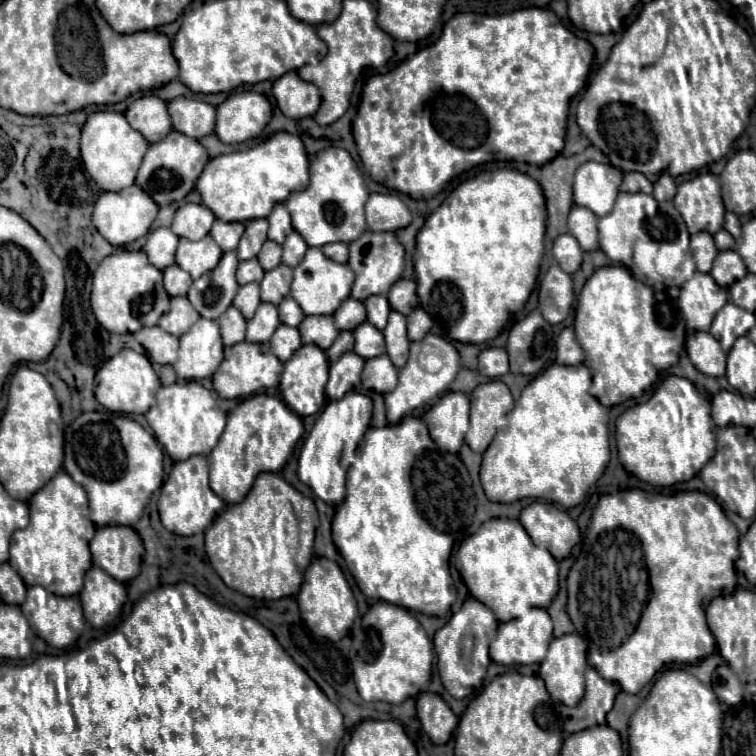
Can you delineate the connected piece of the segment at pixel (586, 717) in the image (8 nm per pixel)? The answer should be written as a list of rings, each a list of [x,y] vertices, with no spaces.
[[[589,667],[585,672],[585,697],[575,707],[559,707],[563,731],[575,733],[593,725],[604,724],[607,711],[613,708],[617,691],[619,687],[615,683],[605,681],[593,667]]]

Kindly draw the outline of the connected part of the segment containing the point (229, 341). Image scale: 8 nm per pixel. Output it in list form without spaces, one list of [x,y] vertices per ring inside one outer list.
[[[229,307],[227,315],[223,315],[223,319],[217,319],[219,327],[221,327],[221,337],[223,337],[223,345],[235,345],[241,343],[245,339],[245,319],[241,315],[241,311],[237,307]]]

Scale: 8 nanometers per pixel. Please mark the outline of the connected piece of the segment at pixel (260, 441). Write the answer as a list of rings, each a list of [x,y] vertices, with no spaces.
[[[257,393],[243,399],[229,415],[219,443],[207,457],[209,485],[225,503],[245,499],[255,477],[263,471],[279,473],[287,463],[293,447],[303,435],[303,421],[279,397]]]

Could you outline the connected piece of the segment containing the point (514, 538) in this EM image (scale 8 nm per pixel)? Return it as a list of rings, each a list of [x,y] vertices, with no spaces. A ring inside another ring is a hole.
[[[495,517],[485,521],[477,533],[459,545],[457,567],[471,597],[491,607],[499,621],[517,619],[529,607],[547,609],[559,589],[555,557],[547,549],[537,547],[517,519]]]

